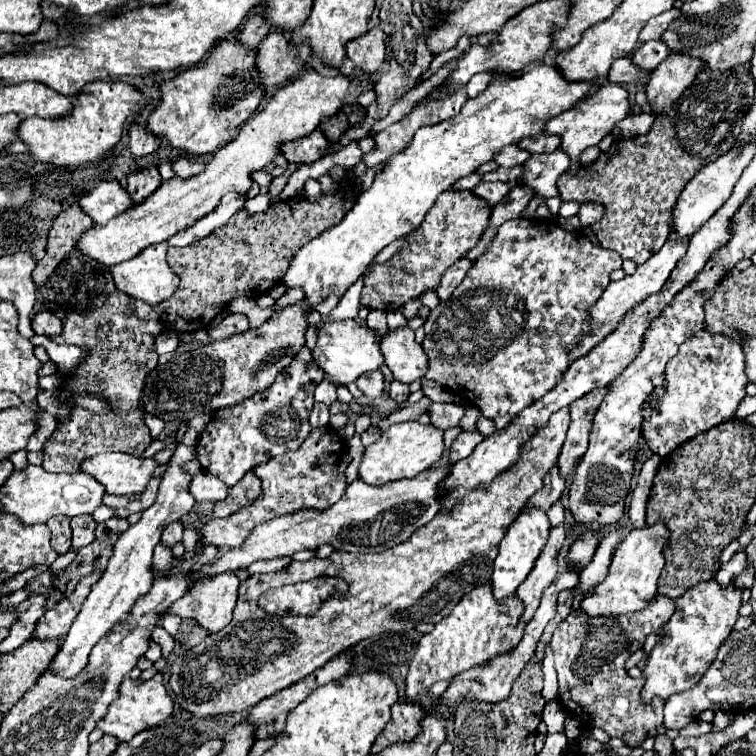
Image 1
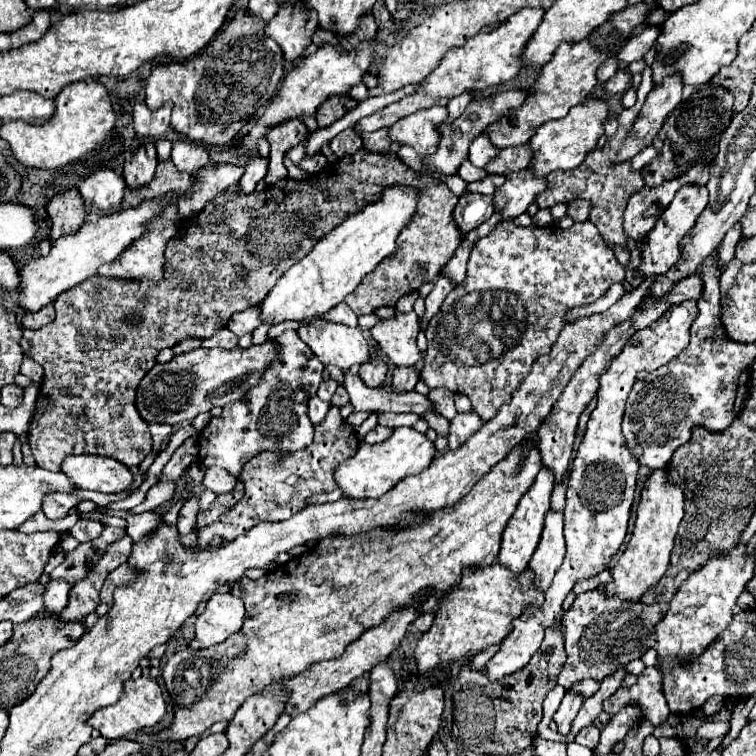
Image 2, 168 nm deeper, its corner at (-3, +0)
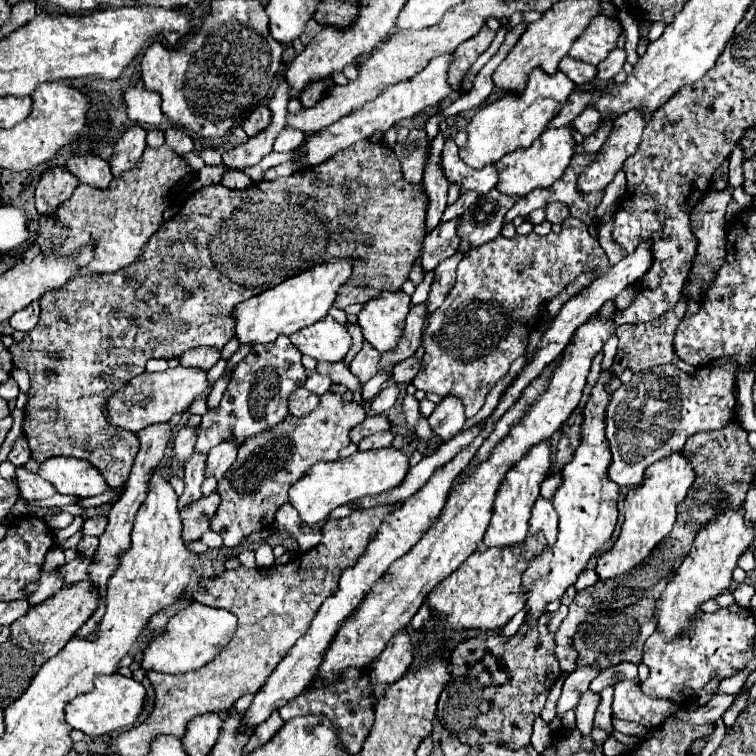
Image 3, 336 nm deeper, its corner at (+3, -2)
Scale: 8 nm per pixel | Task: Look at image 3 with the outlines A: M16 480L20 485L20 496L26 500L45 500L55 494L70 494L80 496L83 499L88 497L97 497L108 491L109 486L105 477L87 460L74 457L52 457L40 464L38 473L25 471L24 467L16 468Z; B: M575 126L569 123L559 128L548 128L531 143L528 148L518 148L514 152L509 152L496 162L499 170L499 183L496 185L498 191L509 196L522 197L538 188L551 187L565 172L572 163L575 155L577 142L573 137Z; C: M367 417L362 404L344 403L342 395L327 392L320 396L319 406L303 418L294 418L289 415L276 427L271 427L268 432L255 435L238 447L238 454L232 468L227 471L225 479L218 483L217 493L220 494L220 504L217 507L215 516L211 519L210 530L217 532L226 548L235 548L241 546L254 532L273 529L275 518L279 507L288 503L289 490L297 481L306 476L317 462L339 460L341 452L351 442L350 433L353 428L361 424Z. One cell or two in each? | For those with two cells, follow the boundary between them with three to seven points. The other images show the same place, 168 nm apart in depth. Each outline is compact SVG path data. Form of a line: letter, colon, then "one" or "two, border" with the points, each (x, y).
A: two, border (38, 472), (48, 481), (57, 492)
B: one
C: one

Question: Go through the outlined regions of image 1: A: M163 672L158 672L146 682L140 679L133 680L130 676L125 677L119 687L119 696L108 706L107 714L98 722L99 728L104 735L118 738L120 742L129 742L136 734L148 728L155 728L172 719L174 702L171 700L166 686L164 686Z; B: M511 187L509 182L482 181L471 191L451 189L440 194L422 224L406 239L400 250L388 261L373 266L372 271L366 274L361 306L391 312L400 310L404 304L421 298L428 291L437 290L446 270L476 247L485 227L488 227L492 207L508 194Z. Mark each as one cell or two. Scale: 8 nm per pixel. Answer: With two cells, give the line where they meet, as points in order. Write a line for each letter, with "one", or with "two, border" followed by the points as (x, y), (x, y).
A: one
B: two, border (471, 192), (482, 197), (492, 206)

